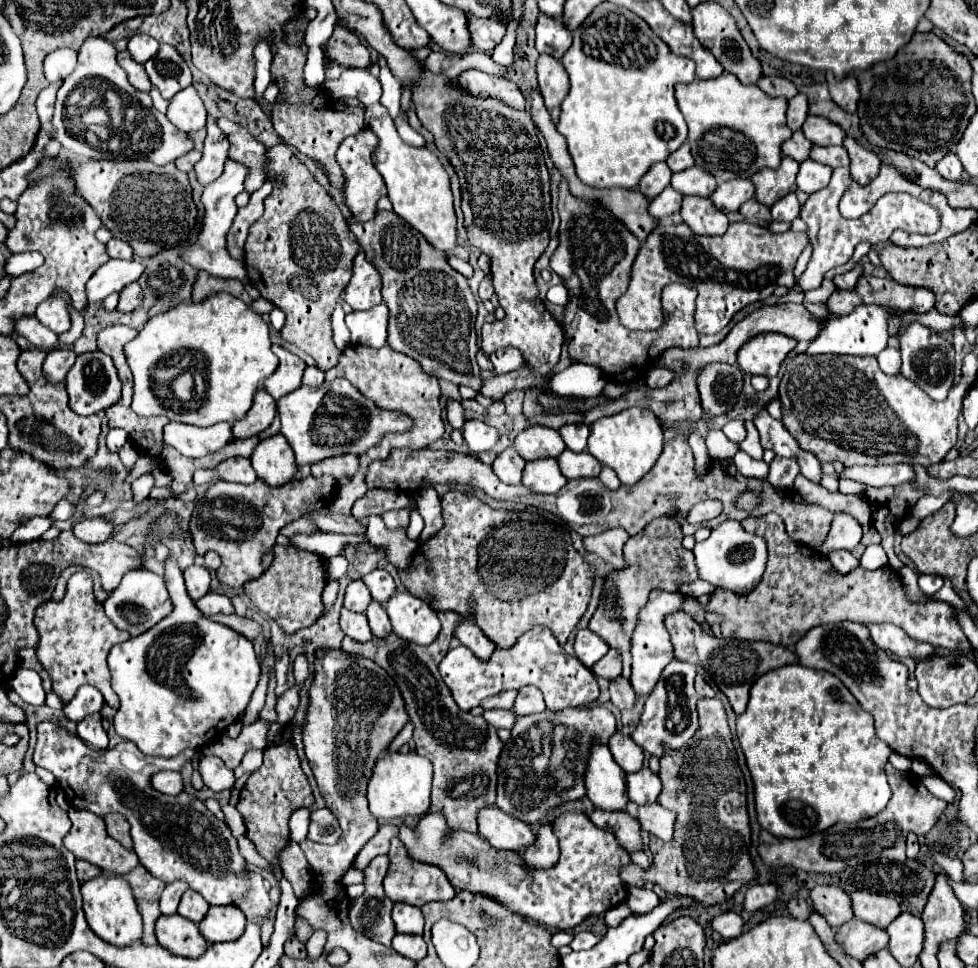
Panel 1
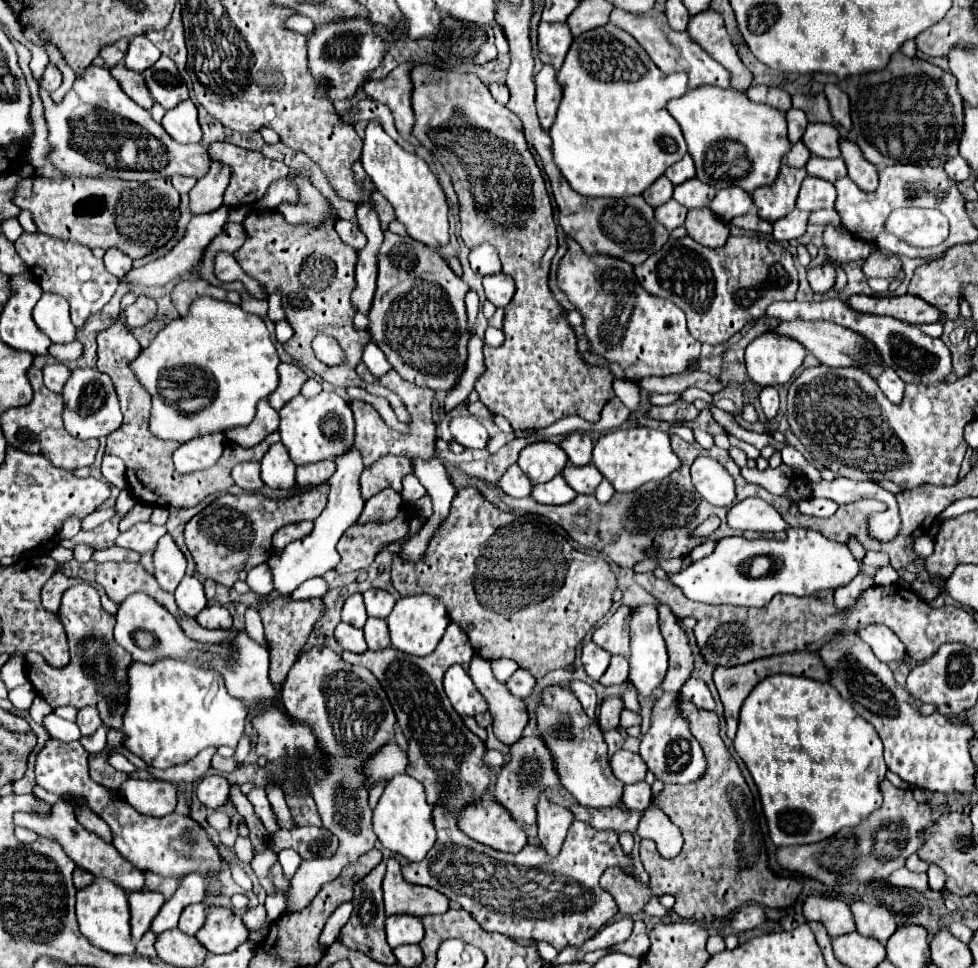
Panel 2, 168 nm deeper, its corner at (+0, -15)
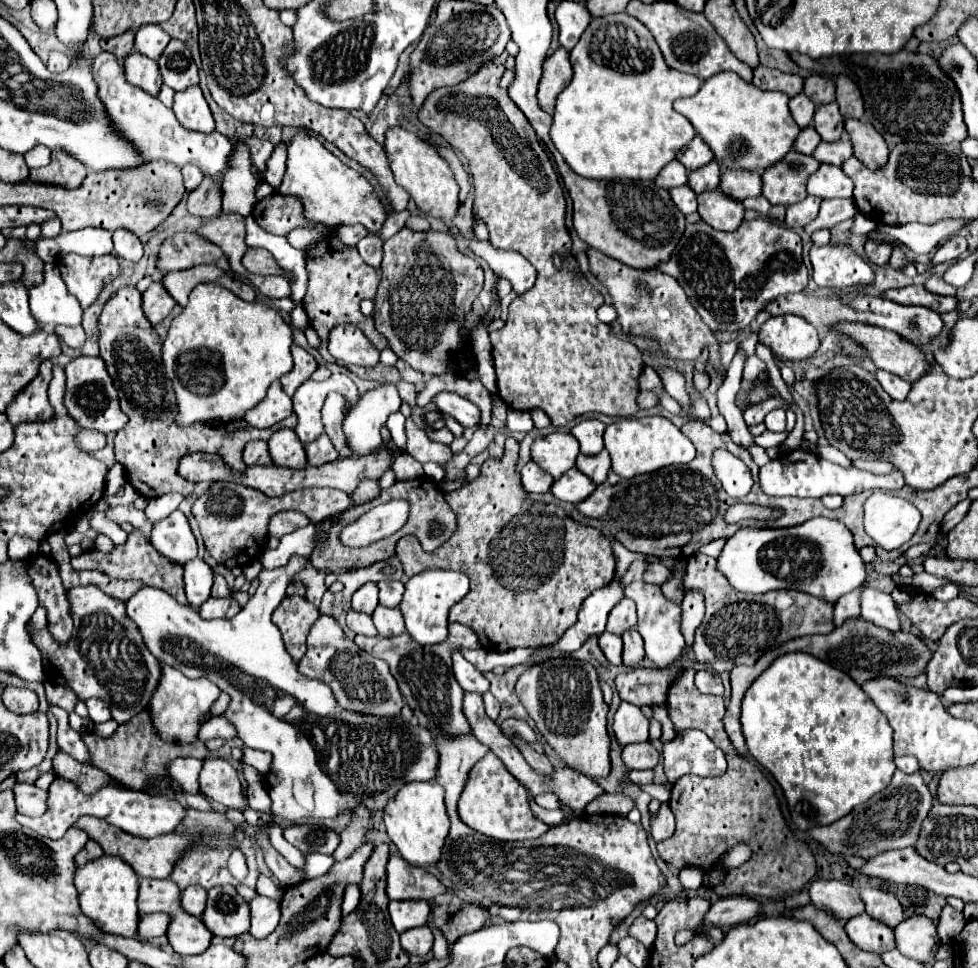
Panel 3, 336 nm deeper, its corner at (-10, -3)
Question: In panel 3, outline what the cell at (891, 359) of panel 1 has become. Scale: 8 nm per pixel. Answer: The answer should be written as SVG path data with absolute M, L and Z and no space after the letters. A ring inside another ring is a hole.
M876 371L876 379L880 381L880 385L890 393L890 397L894 397L894 399L904 399L906 395L908 395L908 391L910 391L910 383L904 383L904 379L900 379L898 375L892 375L890 371Z

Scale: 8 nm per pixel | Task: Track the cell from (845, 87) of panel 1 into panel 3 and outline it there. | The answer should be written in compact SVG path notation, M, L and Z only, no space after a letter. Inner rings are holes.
M838 75L836 79L836 101L840 105L840 113L844 117L860 119L864 115L864 101L858 87L846 75Z

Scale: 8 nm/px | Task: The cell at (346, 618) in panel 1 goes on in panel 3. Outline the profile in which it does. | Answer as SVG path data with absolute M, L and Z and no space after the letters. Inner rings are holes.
M354 609L348 611L348 615L346 615L346 625L348 625L356 635L368 635L368 637L378 635L378 633L376 633L376 627L374 627L374 623L372 623L372 617L368 617L366 613L354 611Z

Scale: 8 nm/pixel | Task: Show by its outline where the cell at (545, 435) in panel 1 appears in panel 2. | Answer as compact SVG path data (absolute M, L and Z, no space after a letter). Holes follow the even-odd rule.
M536 441L530 443L520 451L518 467L530 477L534 485L546 483L562 473L568 457L564 455L562 447L550 441Z

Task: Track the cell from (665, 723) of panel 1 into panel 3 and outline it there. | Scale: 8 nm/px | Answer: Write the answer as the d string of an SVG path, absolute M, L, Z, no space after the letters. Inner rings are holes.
M680 731L672 741L664 743L664 773L670 783L692 773L700 777L716 777L726 771L724 753L704 735L704 731Z

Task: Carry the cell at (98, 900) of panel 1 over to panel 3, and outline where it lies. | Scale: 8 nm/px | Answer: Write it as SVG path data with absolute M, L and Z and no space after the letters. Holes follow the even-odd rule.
M102 855L96 861L86 863L84 867L76 869L74 885L78 889L80 909L88 915L102 931L122 935L122 937L136 937L138 931L138 875L124 863L120 857Z

